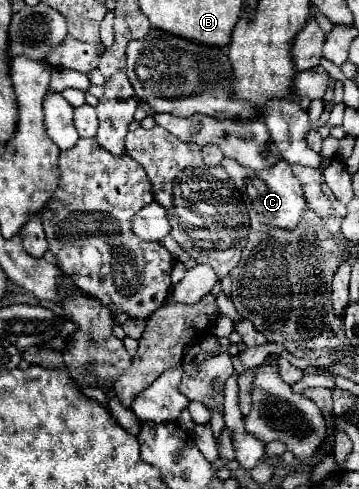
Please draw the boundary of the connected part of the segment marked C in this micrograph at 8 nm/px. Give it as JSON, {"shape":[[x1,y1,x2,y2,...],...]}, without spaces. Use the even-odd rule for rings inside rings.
{"shape":[[222,159,222,167,230,175,230,179,234,179,238,191,242,193,242,201,246,203,250,215,250,225,256,231,262,231,266,227,294,231,298,227,308,205,302,191,302,183,292,175,292,169,286,161,276,163,274,167,270,167,270,171,250,171,248,167,238,165,234,159]]}

